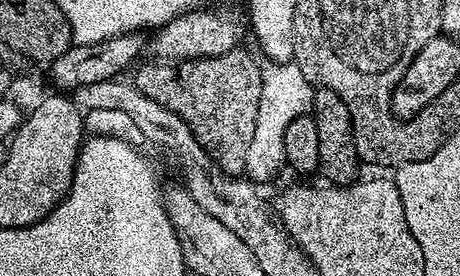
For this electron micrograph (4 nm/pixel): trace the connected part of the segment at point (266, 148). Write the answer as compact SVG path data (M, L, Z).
M270 63L262 70L262 98L260 115L256 123L256 135L252 135L252 144L248 147L245 176L255 183L270 181L286 165L284 153L285 128L298 116L309 114L314 108L315 86L293 63Z

